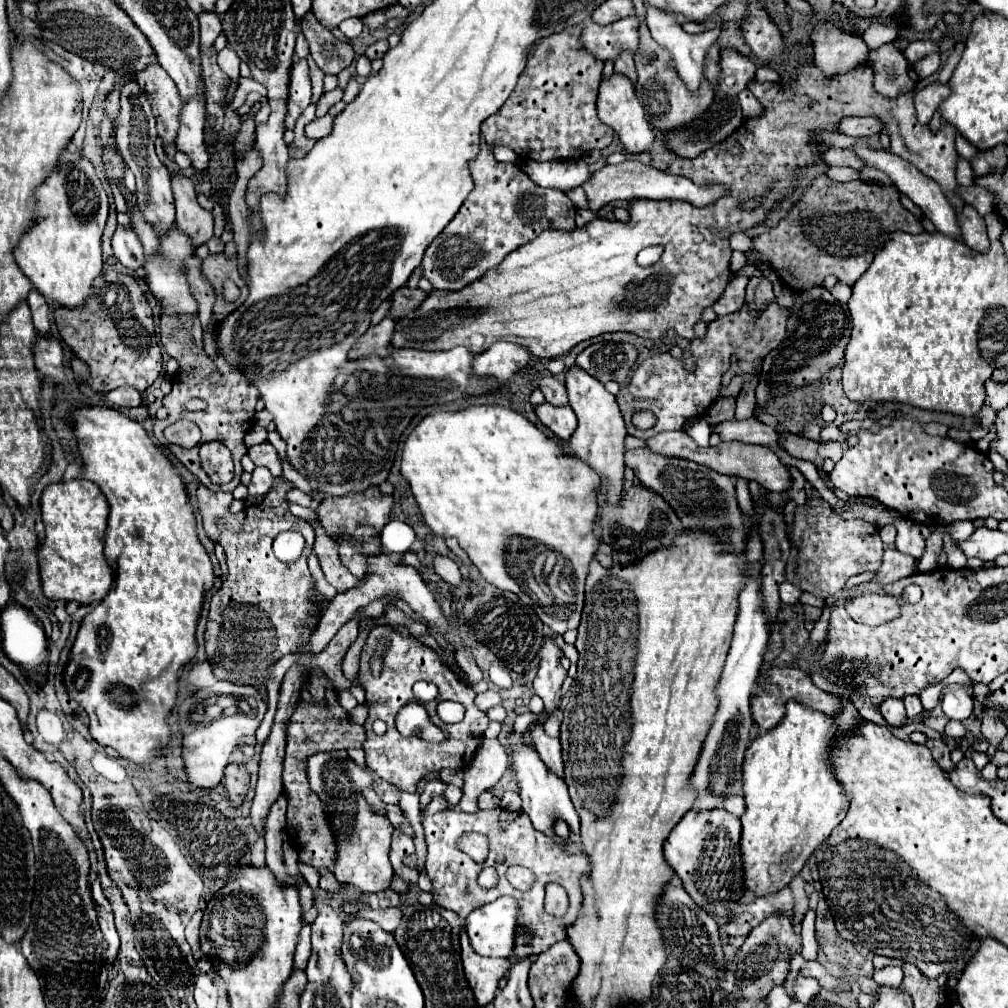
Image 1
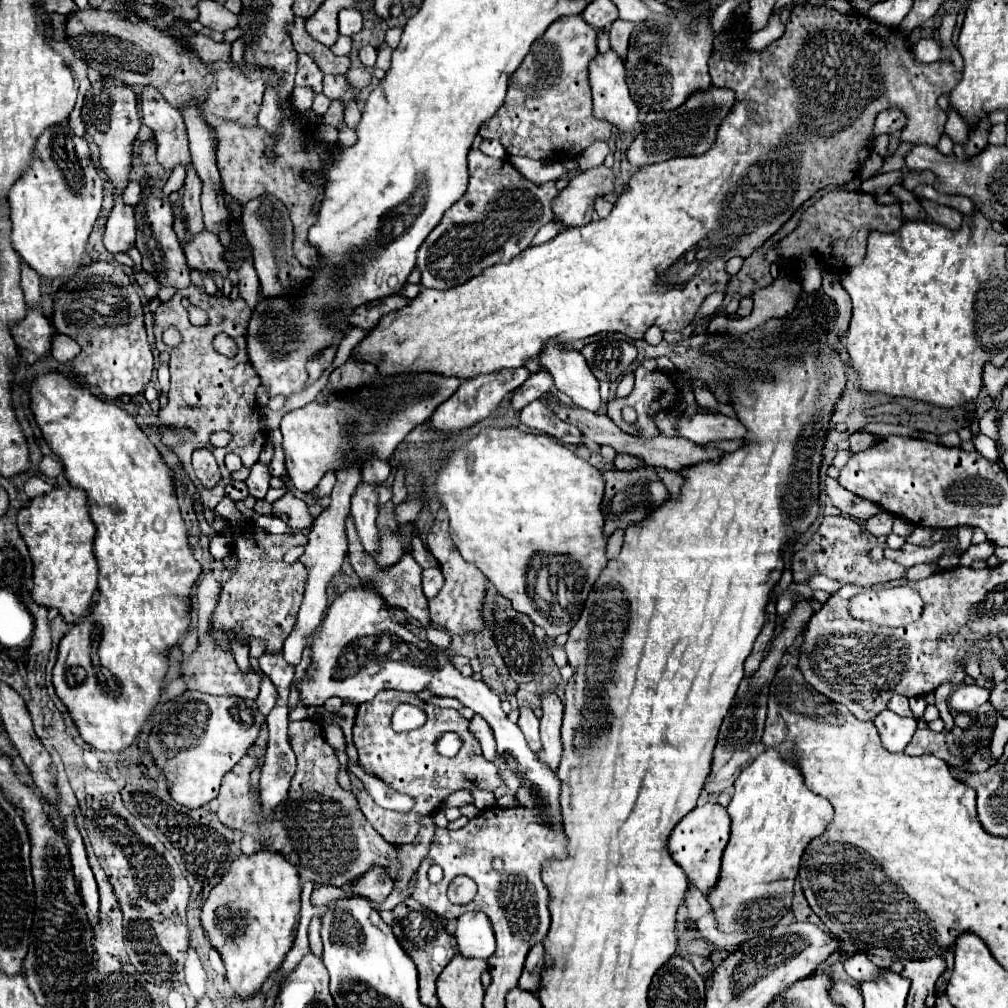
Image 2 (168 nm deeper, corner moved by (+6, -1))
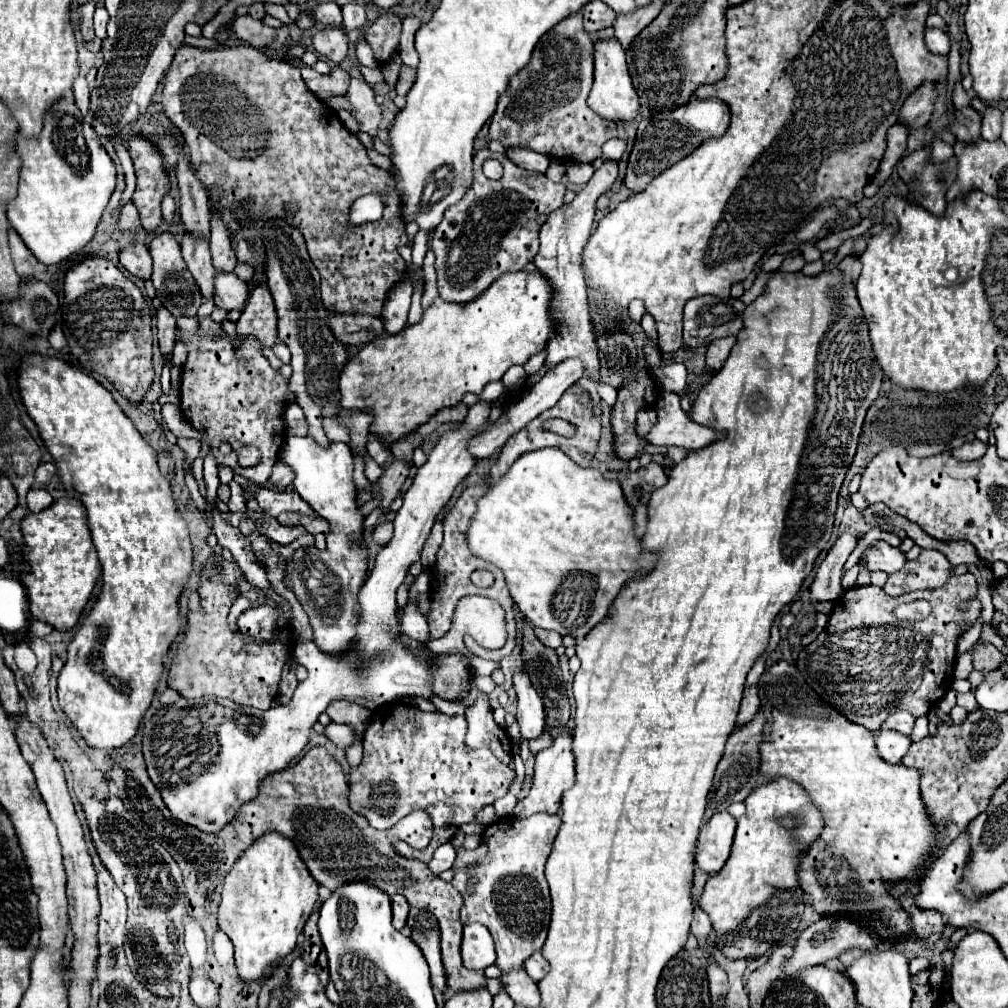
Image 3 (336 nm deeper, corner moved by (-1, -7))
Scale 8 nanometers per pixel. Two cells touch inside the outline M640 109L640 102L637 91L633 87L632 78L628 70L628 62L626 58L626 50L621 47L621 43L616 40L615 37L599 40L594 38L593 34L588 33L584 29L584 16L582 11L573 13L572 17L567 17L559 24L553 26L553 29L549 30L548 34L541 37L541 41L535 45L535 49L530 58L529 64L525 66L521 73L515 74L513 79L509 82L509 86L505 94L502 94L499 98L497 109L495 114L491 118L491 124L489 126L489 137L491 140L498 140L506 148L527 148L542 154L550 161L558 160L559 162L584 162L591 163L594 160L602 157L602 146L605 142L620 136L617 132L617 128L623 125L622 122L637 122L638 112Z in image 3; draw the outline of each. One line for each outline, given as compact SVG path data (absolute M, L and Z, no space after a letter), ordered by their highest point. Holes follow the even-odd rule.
M582 11L573 13L553 26L548 34L535 45L529 64L521 73L515 74L505 94L499 98L495 114L491 118L489 137L498 140L506 148L527 148L542 154L550 161L591 163L602 157L605 142L620 136L618 123L604 120L593 112L587 100L594 82L594 41L593 34L584 29Z
M615 37L594 41L594 82L587 100L587 105L600 118L623 125L622 122L637 122L640 102L637 91L633 87L628 70L626 50Z

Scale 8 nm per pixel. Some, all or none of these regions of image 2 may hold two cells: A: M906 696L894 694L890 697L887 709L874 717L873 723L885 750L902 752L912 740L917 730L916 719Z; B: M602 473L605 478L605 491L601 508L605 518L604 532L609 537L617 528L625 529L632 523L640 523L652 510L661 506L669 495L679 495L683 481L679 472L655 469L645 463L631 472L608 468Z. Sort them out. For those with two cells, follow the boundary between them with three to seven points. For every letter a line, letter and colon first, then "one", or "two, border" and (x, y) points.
A: two, border (887, 709), (901, 716), (912, 717)
B: two, border (657, 469), (656, 471), (669, 494)

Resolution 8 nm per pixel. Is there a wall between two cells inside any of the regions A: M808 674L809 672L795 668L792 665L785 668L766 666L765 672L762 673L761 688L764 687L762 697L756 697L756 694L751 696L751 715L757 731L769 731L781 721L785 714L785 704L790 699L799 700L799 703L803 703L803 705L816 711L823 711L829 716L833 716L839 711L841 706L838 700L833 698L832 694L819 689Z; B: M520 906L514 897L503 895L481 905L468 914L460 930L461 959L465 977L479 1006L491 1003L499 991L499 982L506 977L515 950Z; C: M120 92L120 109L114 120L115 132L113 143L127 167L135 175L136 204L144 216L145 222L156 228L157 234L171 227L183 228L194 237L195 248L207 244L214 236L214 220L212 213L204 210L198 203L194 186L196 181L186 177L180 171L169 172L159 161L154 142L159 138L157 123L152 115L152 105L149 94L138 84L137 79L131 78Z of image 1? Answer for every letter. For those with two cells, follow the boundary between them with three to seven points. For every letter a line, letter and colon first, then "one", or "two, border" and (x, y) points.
A: one
B: two, border (464, 927), (469, 943), (477, 952), (483, 956), (509, 957), (511, 959)
C: two, border (172, 173), (170, 175), (170, 188), (174, 205), (175, 225)

